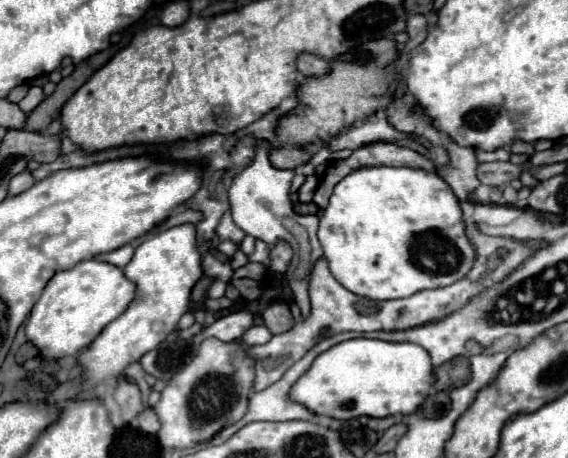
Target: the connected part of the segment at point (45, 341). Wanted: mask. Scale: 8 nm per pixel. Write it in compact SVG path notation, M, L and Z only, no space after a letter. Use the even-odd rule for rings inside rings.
M98 260L78 262L74 268L56 272L46 284L42 296L34 304L26 322L26 338L40 350L46 360L76 356L88 346L106 324L118 318L132 302L136 286L126 280L118 266Z

